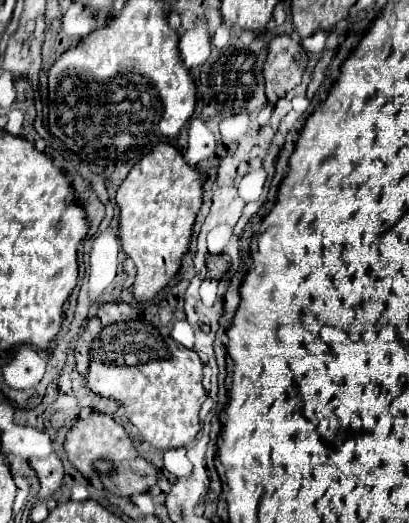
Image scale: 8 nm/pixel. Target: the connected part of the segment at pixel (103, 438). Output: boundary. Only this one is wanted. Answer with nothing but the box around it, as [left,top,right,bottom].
[65,412,157,496]

